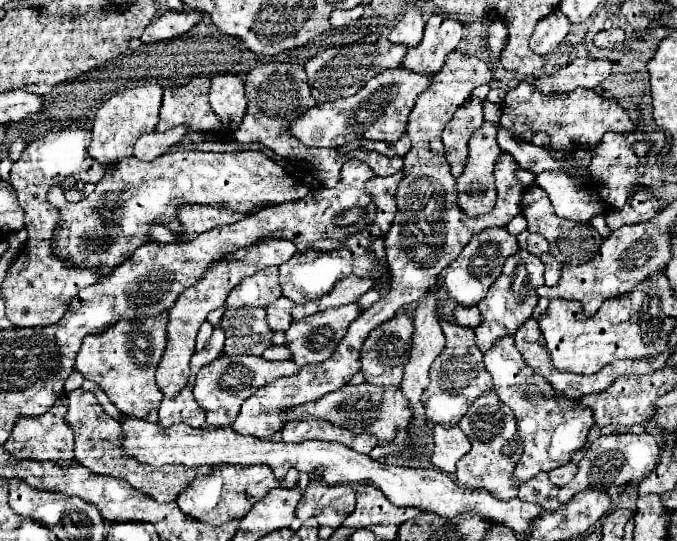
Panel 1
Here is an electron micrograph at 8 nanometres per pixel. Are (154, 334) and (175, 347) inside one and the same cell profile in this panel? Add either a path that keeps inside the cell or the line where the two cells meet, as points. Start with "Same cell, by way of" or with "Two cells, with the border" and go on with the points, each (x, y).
Two cells, with the border (165, 397), (156, 384), (155, 373), (167, 342), (168, 311)

